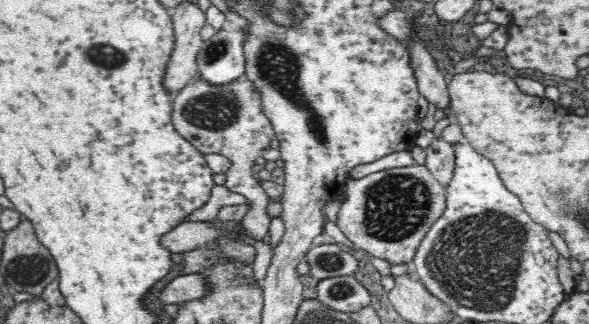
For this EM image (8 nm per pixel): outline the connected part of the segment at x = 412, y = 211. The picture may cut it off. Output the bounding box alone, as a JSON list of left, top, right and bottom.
[337,164,446,265]

